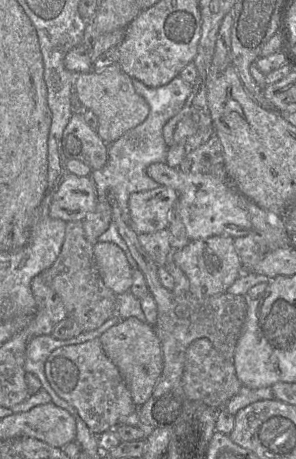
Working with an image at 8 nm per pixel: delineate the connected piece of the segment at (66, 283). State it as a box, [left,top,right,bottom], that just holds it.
[44,221,117,332]

